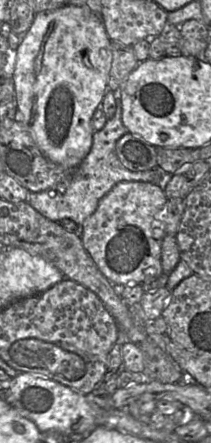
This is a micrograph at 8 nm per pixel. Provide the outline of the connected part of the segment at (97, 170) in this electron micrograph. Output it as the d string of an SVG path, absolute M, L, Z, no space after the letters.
M121 91L114 92L116 99L115 115L107 120L106 125L100 131L94 131L93 145L87 157L73 171L69 181L63 181L50 190L30 192L27 202L46 218L60 222L71 219L82 227L85 220L91 216L98 207L99 201L119 182L142 181L158 184L165 189L165 178L171 174L165 174L160 169L144 172L133 172L123 166L116 154L116 143L128 131L122 122Z

